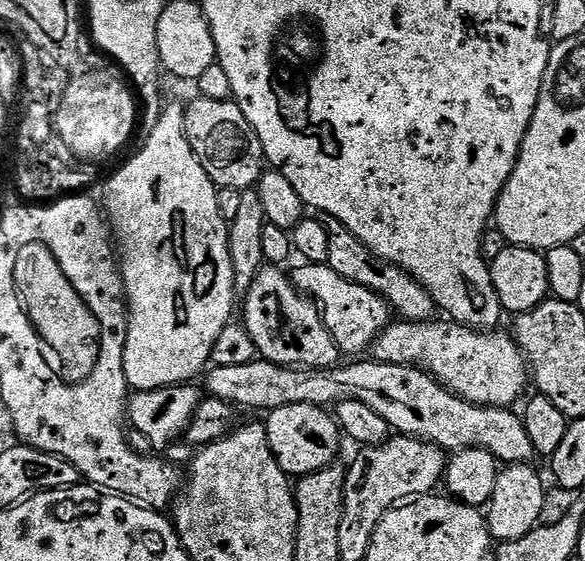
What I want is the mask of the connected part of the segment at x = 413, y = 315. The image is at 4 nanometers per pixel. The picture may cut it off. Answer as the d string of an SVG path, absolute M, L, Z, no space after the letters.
M327 217L323 225L326 230L326 243L330 246L327 265L334 270L334 274L358 286L366 286L366 290L376 292L388 303L389 309L395 315L396 312L400 315L397 317L401 321L423 324L435 317L432 315L437 315L438 309L432 301L432 296L413 276L406 274L398 266L375 256L361 240L354 238L354 234L350 234L350 230L346 230L346 226L342 226L342 222L338 222L338 218Z

